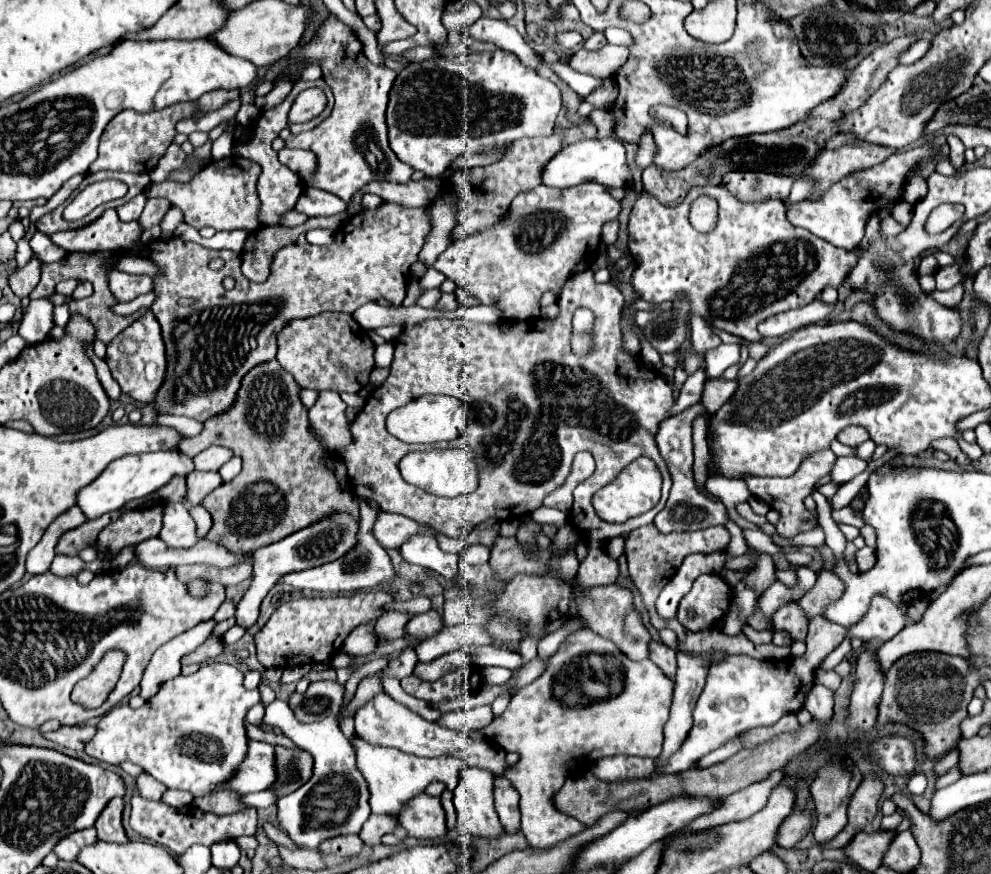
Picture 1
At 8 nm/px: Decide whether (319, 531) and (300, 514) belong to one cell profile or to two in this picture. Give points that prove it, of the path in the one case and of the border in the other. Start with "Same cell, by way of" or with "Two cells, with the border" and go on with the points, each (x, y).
Two cells, with the border (273, 543), (279, 542), (282, 538), (290, 536), (290, 534), (321, 520), (321, 517), (329, 516), (329, 513), (341, 510), (350, 511), (356, 517)

